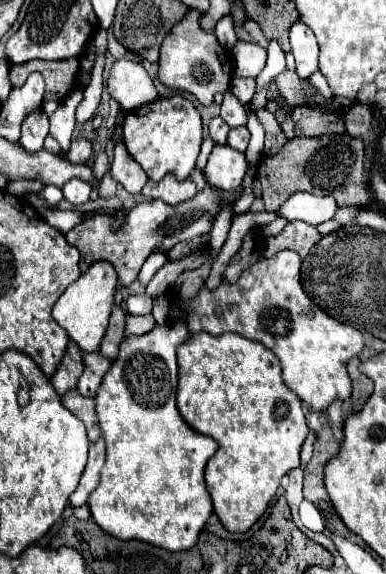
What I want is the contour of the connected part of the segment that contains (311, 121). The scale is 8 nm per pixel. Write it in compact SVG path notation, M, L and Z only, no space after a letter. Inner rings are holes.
M297 106L291 112L295 122L295 136L325 136L325 134L343 134L345 124L339 114L325 114L305 106Z

